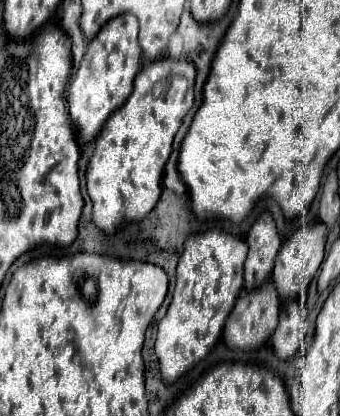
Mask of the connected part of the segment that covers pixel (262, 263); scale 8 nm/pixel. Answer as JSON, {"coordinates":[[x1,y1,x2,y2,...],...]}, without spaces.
{"coordinates":[[264,212,254,222,246,236,246,242,250,250,244,266,244,286,246,290,254,290,272,276,274,258,282,244,282,238,276,230,276,222,270,212]]}

